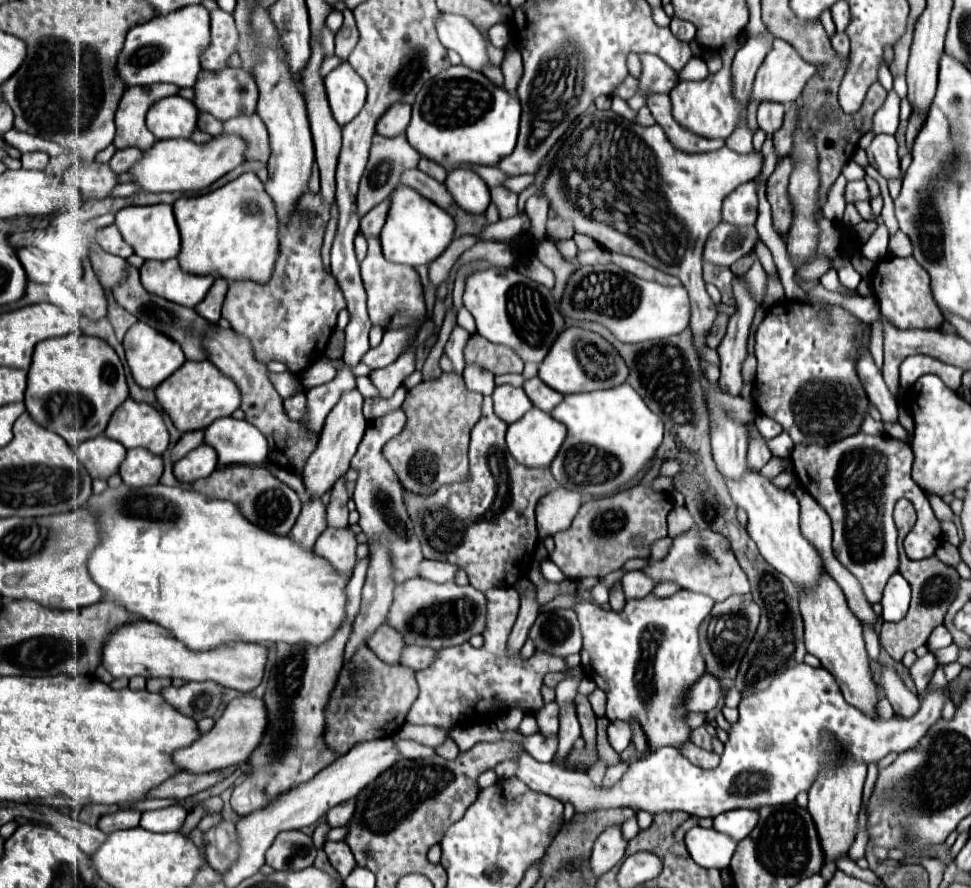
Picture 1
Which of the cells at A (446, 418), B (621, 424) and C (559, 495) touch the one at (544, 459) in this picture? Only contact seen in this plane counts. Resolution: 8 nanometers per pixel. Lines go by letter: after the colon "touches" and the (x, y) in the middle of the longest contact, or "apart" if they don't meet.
A: apart
B: touches (564, 438)
C: apart

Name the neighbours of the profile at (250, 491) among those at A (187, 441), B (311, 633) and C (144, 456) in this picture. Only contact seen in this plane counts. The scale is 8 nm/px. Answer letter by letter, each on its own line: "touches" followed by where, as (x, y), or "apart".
A: apart
B: touches (239, 511)
C: apart

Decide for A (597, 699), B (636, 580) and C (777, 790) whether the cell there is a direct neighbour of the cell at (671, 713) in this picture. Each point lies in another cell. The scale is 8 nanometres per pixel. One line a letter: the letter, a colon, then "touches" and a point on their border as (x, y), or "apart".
A: touches (606, 699)
B: touches (639, 597)
C: touches (663, 747)

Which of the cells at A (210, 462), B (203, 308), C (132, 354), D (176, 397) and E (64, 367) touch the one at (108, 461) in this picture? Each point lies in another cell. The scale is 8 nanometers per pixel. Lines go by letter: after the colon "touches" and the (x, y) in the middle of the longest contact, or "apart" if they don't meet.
A: apart
B: apart
C: apart
D: apart
E: touches (89, 438)

